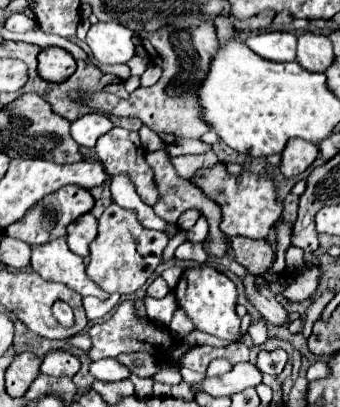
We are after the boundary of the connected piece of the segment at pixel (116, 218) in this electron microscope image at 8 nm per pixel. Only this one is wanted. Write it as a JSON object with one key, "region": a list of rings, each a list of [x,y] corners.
{"region":[[[110,204],[100,216],[98,236],[90,244],[90,262],[86,274],[108,294],[134,294],[162,264],[162,252],[168,244],[168,234],[160,230],[144,228],[134,210],[126,210],[118,204]]]}

